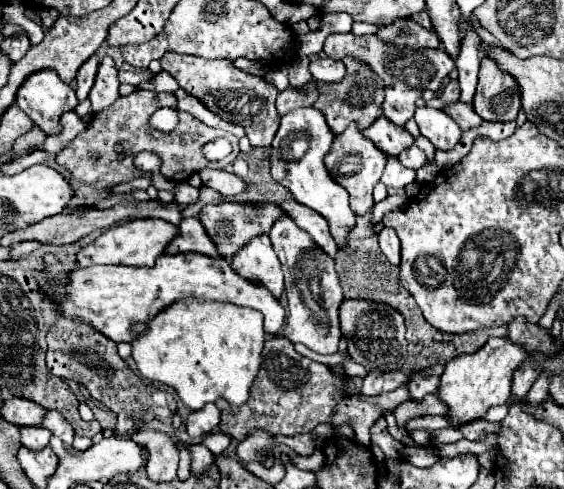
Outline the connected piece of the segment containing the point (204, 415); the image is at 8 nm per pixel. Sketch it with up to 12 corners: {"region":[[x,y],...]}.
{"region":[[214,404],[186,418],[190,438],[202,438],[218,428],[220,412]]}

